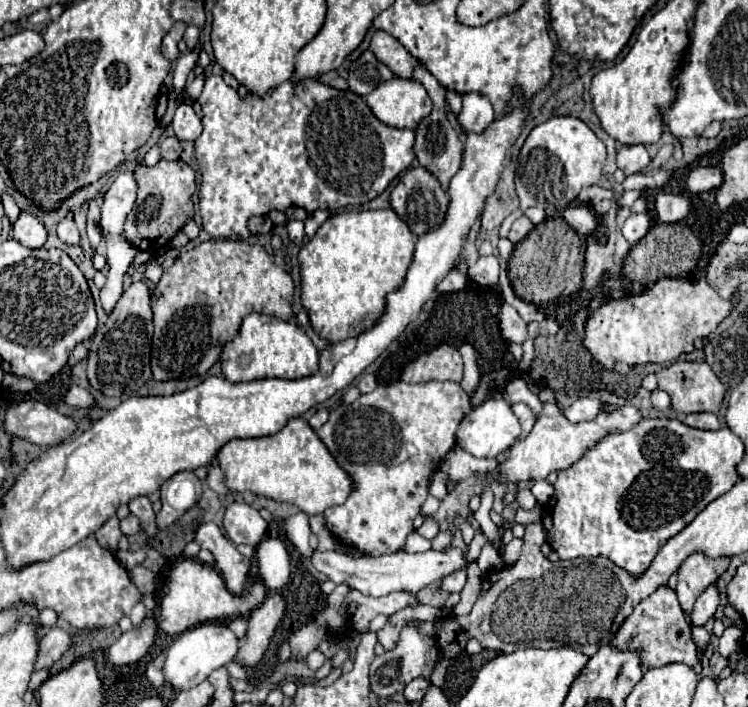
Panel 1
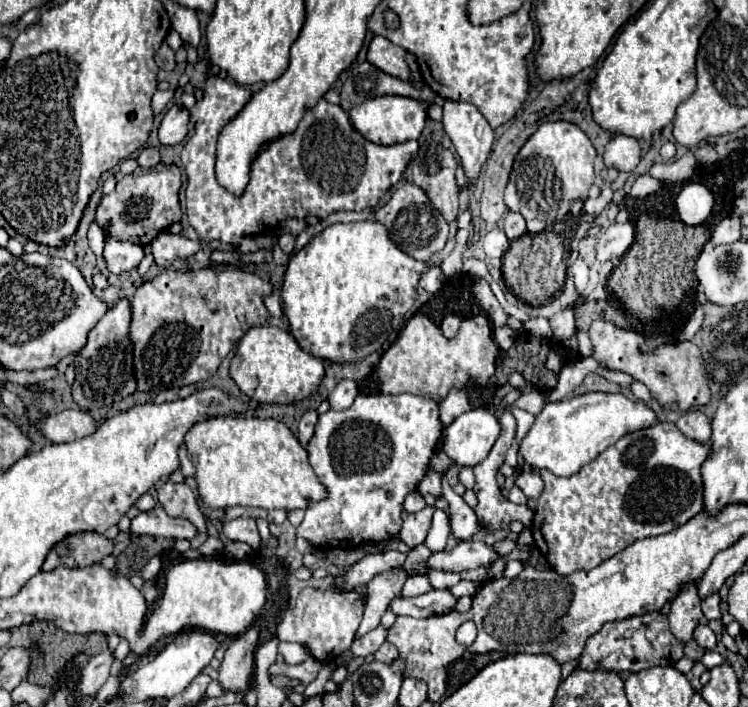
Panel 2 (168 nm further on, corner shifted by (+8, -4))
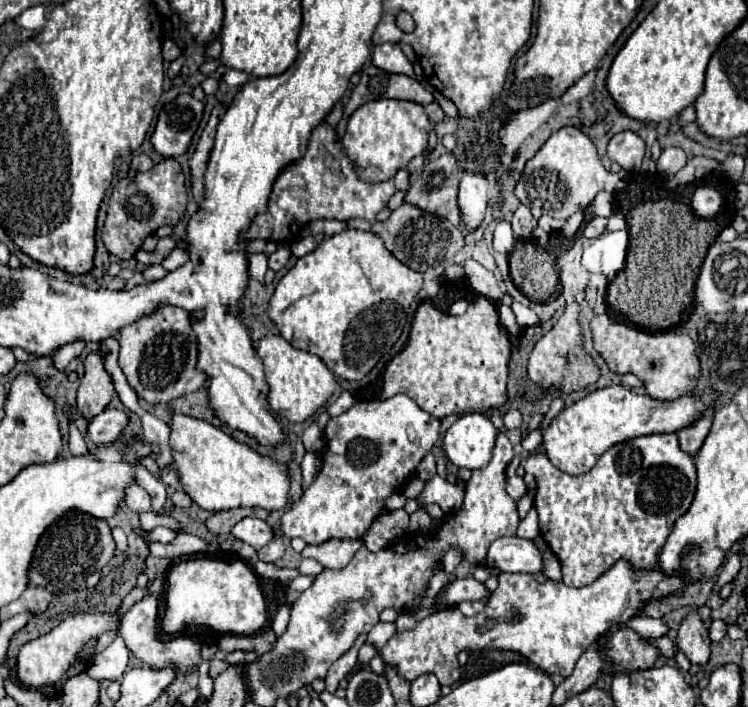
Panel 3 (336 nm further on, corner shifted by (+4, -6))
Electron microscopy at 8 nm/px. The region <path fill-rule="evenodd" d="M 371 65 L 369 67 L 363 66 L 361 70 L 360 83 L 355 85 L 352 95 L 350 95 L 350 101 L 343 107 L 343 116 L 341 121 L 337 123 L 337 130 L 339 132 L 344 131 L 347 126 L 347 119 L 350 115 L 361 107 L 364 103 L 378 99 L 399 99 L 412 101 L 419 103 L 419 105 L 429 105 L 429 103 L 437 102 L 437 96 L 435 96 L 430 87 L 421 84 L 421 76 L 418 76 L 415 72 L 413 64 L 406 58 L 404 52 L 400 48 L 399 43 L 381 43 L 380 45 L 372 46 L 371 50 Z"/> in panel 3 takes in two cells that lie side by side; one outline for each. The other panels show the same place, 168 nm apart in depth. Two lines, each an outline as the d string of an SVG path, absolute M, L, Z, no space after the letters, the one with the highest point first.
M386 42L372 46L370 57L371 63L386 73L407 75L411 79L419 81L422 79L415 72L413 64L404 55L399 43Z
M374 64L369 67L363 66L361 70L360 83L355 85L350 101L343 107L343 116L337 123L337 130L344 131L347 126L347 119L350 115L361 107L364 103L378 99L399 99L419 103L419 105L429 105L437 102L430 87L421 84L419 80L411 79L407 75L386 73L378 69Z

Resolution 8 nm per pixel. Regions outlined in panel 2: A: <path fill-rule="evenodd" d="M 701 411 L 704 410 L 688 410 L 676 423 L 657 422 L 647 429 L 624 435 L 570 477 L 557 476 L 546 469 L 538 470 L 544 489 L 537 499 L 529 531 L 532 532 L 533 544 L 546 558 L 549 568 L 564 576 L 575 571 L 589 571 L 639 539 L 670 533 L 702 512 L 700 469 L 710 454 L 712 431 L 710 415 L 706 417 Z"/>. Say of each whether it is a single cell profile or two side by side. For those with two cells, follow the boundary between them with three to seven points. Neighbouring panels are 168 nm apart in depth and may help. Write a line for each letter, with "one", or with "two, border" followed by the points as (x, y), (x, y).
A: two, border (675, 423), (675, 426), (690, 438), (698, 442), (708, 443)

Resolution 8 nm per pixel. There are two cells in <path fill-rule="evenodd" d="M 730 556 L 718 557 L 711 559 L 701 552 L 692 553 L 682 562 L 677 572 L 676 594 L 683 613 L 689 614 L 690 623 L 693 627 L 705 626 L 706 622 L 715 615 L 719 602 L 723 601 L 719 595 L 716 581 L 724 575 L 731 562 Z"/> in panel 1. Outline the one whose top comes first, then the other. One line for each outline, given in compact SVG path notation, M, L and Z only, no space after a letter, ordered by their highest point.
M701 552L692 553L682 562L677 572L676 594L683 613L690 614L694 602L708 587L724 575L731 562L730 556L711 559Z
M714 584L708 587L702 595L698 596L698 599L694 602L692 612L689 614L692 628L705 626L706 622L714 617L719 602L723 601L719 593L717 585Z

